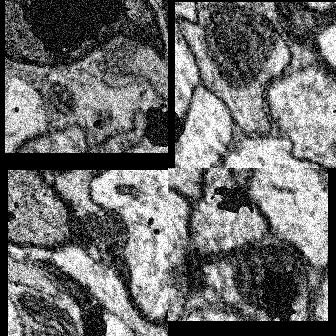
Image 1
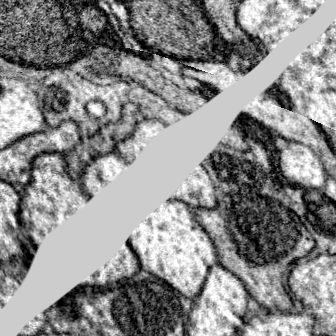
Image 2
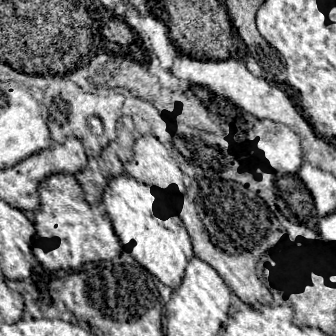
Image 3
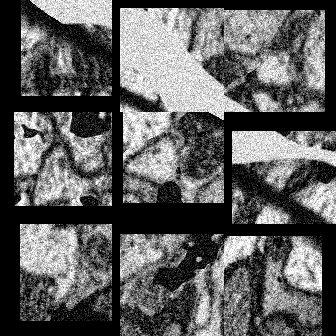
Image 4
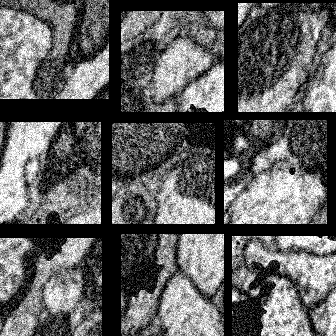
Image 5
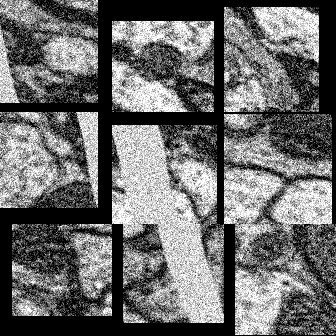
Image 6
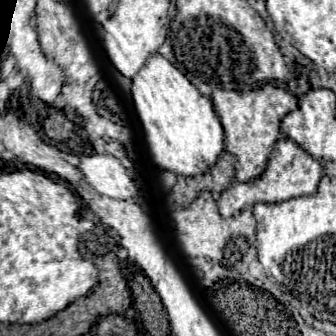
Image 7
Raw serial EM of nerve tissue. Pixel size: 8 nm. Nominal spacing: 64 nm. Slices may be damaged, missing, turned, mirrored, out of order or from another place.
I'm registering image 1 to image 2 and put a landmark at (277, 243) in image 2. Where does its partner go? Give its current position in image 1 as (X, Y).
(253, 57)

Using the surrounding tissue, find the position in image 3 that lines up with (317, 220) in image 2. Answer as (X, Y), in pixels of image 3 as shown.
(290, 209)

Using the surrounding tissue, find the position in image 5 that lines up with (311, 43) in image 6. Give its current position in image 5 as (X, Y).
(32, 156)

